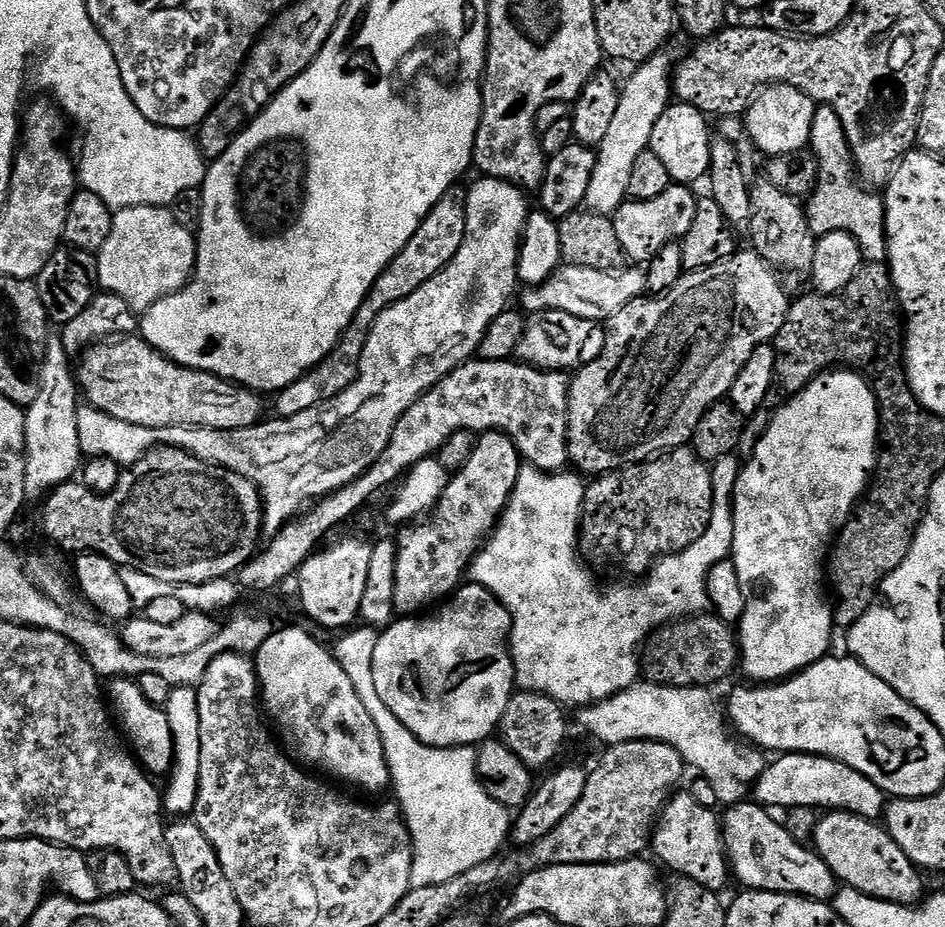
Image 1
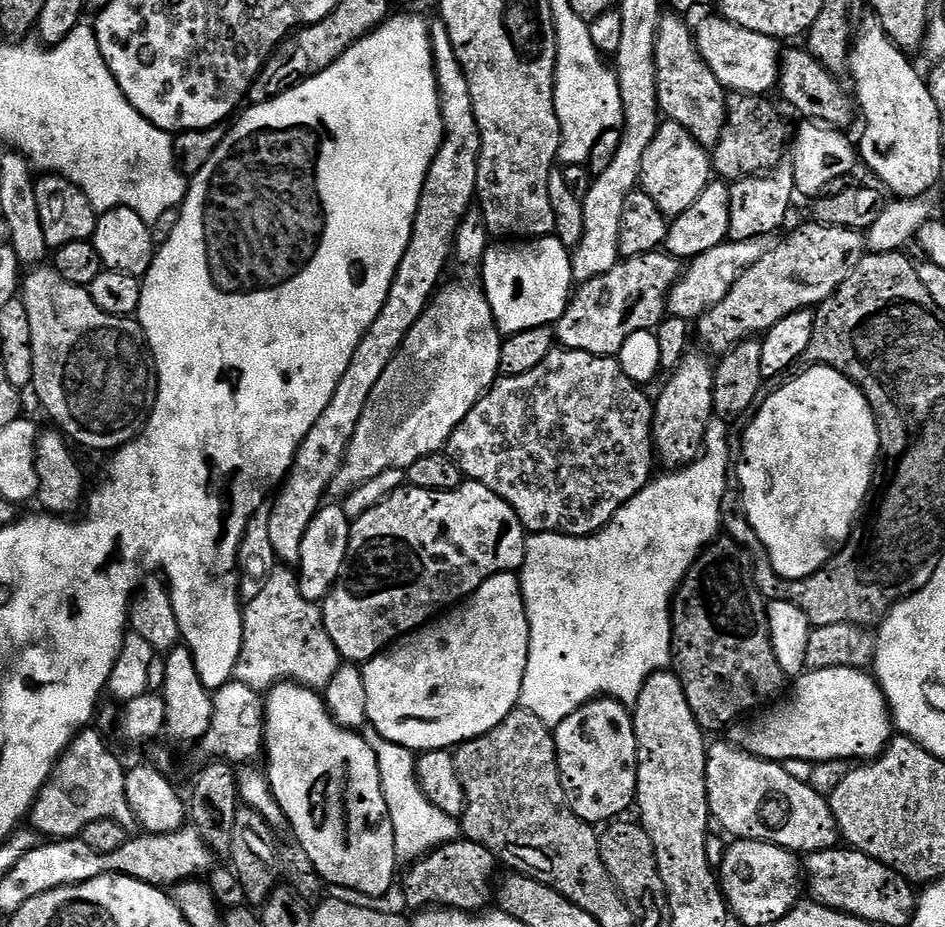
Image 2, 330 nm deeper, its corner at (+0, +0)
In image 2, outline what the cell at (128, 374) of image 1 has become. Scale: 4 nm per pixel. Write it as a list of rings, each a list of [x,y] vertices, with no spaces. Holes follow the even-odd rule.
[[[36,266],[31,269],[32,272],[23,277],[22,280],[22,299],[26,306],[26,314],[30,314],[30,342],[34,346],[34,378],[30,385],[31,391],[36,391],[36,396],[40,399],[42,407],[48,411],[48,416],[53,420],[55,427],[63,432],[69,441],[81,444],[84,448],[97,448],[105,454],[111,453],[117,448],[123,448],[131,440],[139,436],[141,430],[146,426],[150,418],[152,408],[156,405],[156,362],[152,359],[152,352],[148,349],[148,340],[144,336],[144,329],[140,326],[139,319],[126,316],[111,316],[98,306],[94,306],[94,298],[90,298],[87,288],[74,286],[58,274],[55,266]]]

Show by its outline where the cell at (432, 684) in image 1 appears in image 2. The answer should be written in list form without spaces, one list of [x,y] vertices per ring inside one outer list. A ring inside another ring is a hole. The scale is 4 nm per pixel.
[[[516,572],[494,574],[459,606],[445,611],[435,622],[411,633],[363,665],[368,724],[379,739],[407,748],[413,754],[455,749],[467,740],[494,730],[494,726],[517,711],[529,650],[530,626],[519,575]]]

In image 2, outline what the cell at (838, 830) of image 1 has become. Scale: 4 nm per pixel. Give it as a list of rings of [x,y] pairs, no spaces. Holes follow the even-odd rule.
[[[713,743],[708,749],[706,794],[711,819],[715,823],[717,820],[725,828],[723,831],[729,837],[732,835],[732,838],[741,840],[777,844],[778,847],[787,848],[793,854],[821,852],[827,848],[835,848],[841,843],[840,827],[836,824],[832,805],[825,797],[819,796],[808,783],[803,784],[798,782],[798,778],[790,778],[790,774],[786,774],[783,763],[763,760],[762,757],[752,756],[751,753],[731,743],[728,744]]]

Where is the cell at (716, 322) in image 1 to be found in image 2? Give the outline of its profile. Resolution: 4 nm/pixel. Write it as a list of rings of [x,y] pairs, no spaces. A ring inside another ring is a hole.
[[[809,222],[801,226],[797,232],[792,232],[781,244],[769,247],[754,266],[744,269],[744,273],[736,279],[730,294],[718,302],[698,321],[700,336],[704,339],[703,347],[709,353],[725,354],[740,345],[743,340],[750,340],[768,332],[775,324],[782,322],[795,312],[815,309],[826,298],[830,298],[846,282],[846,278],[856,269],[856,264],[862,262],[866,254],[866,236],[863,231],[854,228],[831,228],[825,224]]]

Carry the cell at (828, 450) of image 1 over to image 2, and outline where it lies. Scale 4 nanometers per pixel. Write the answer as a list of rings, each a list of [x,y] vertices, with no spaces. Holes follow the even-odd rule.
[[[817,364],[806,368],[808,369],[801,376],[796,376],[789,384],[782,385],[768,401],[765,399],[755,409],[754,415],[751,417],[753,420],[749,422],[748,429],[744,432],[745,444],[741,446],[740,452],[738,448],[741,476],[741,488],[738,488],[738,492],[742,497],[742,511],[747,516],[752,529],[756,532],[759,547],[768,551],[768,560],[770,562],[768,564],[772,572],[781,581],[804,580],[808,576],[813,576],[815,572],[825,568],[829,560],[839,552],[840,546],[848,541],[852,536],[853,528],[857,527],[858,517],[870,493],[873,491],[874,477],[877,475],[878,461],[881,459],[880,435],[878,434],[876,419],[872,413],[870,402],[862,394],[860,387],[849,376],[844,376],[833,368],[827,368],[825,364]]]

